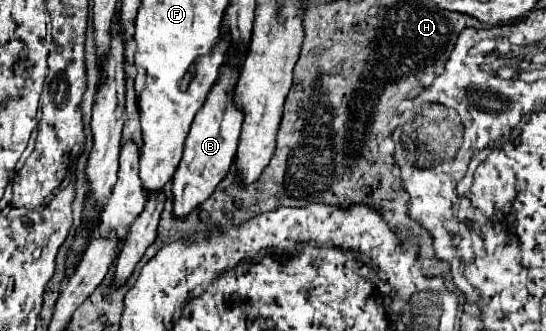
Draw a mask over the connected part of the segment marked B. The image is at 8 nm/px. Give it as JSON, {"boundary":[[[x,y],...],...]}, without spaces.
{"boundary":[[[234,59],[234,65],[228,63],[226,67],[222,67],[218,81],[210,89],[204,107],[198,111],[198,115],[192,123],[192,129],[190,129],[186,145],[184,145],[182,161],[172,179],[172,195],[174,195],[172,213],[174,213],[174,217],[186,217],[186,213],[192,213],[202,201],[206,201],[214,193],[216,185],[226,177],[226,173],[234,161],[236,147],[238,147],[238,133],[240,133],[240,125],[242,125],[242,113],[238,113],[238,109],[234,107],[234,101],[232,101],[232,93],[234,93],[238,75],[240,75],[240,71],[236,69],[238,65],[240,65],[240,61]]]}

